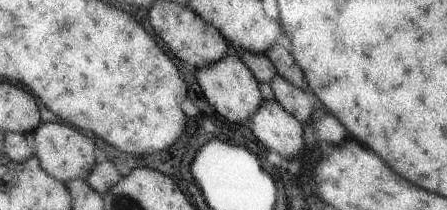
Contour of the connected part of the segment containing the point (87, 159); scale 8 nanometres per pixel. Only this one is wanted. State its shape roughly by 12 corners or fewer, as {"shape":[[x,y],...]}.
{"shape":[[58,122],[34,134],[42,168],[64,184],[88,180],[95,138]]}

